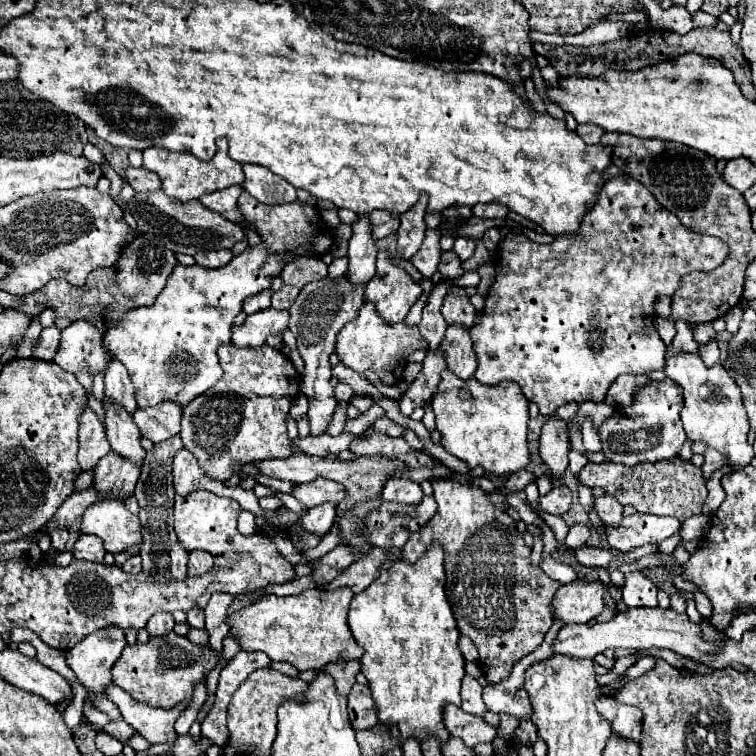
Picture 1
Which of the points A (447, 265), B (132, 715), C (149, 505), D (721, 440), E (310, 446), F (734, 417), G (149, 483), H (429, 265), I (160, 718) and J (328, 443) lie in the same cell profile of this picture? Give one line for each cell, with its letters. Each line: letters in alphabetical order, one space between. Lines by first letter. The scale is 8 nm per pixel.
A
B I
C G
D F
E J
H

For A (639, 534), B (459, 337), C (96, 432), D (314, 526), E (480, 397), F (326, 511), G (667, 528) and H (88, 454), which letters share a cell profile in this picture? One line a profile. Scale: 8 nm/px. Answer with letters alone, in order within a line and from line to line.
A G
B
C H
D F
E

